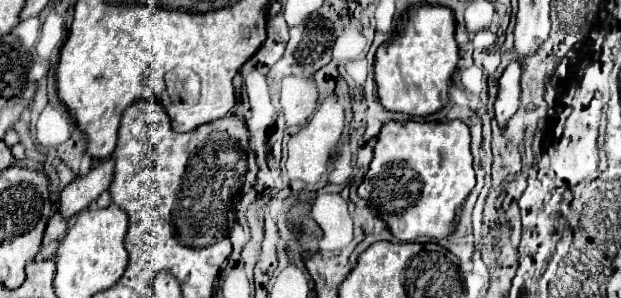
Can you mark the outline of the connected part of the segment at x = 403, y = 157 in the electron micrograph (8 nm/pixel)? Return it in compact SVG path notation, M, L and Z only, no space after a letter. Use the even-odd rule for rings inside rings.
M460 120L450 122L388 122L378 134L374 146L372 164L358 186L358 196L368 200L372 212L390 228L390 232L402 242L414 242L416 238L444 238L456 228L456 218L462 210L462 202L474 188L474 168L470 154L470 130Z

